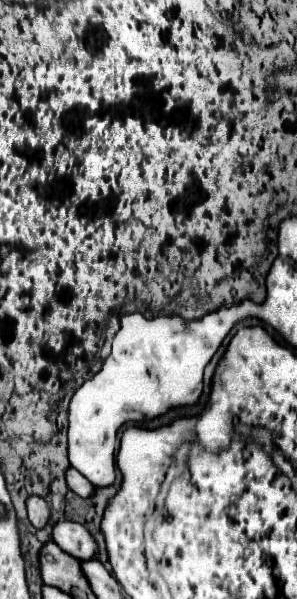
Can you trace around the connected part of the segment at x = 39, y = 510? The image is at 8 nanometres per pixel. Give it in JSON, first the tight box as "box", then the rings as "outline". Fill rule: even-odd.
{"box":[26,495,50,529],"outline":[[[30,495],[26,499],[26,511],[28,511],[28,519],[30,523],[36,527],[36,529],[42,529],[48,521],[48,515],[50,515],[50,509],[46,505],[46,501],[38,495]]]}

